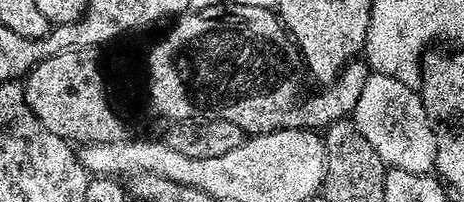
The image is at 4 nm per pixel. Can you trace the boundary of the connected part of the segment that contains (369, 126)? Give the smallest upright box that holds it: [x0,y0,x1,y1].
[351,73,438,174]

